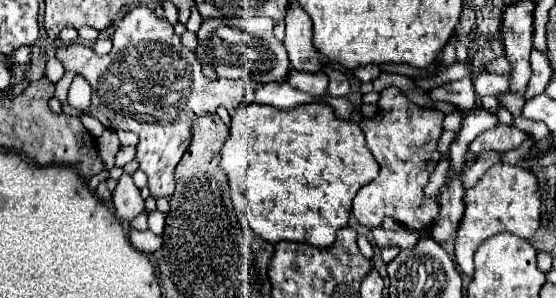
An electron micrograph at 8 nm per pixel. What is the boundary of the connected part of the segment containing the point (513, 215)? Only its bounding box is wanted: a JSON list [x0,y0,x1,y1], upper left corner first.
[454,165,540,275]

